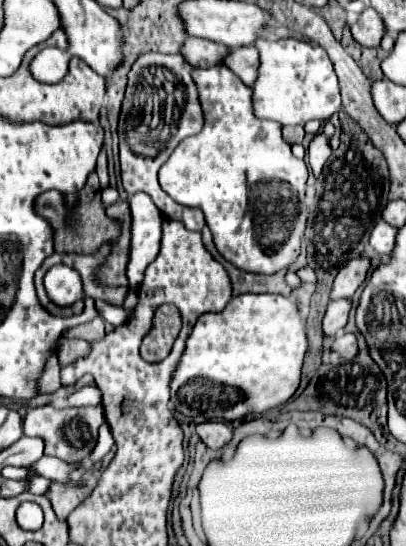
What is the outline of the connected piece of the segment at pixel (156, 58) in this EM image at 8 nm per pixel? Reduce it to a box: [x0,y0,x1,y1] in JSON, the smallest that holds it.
[119,53,205,231]

